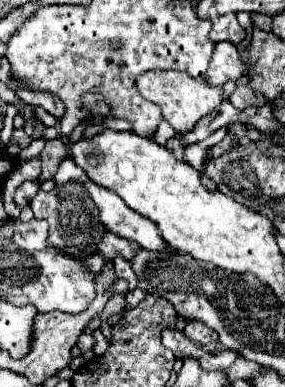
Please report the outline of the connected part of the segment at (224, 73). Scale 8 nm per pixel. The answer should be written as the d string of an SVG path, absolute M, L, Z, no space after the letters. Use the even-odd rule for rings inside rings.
M218 42L210 68L206 70L206 82L210 86L222 86L228 80L238 80L246 72L246 64L240 60L240 54L234 44Z

